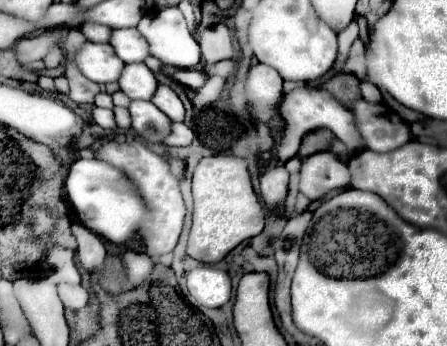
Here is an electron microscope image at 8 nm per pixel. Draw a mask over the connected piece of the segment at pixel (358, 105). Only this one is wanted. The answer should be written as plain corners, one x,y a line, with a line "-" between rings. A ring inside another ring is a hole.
359,98
353,102
351,110
357,118
357,132
365,138
367,150
389,152
411,140
409,126
385,102
373,104

